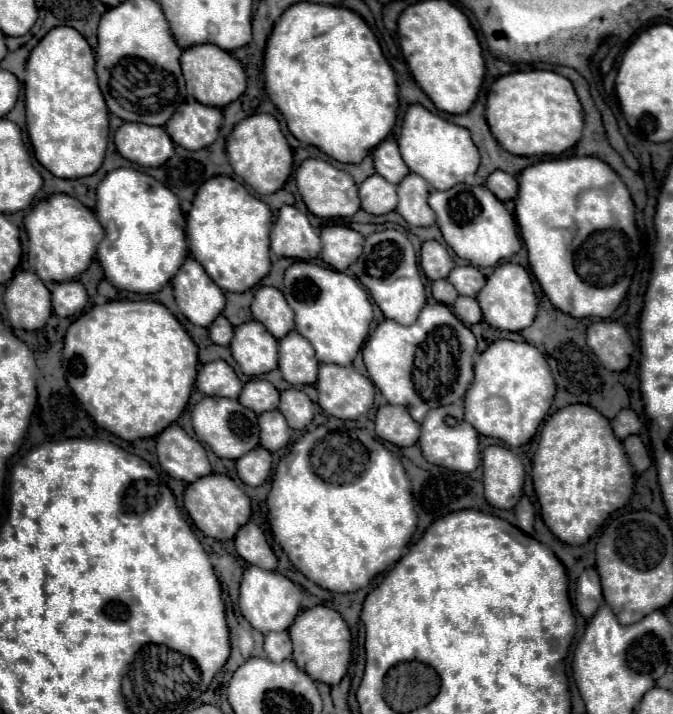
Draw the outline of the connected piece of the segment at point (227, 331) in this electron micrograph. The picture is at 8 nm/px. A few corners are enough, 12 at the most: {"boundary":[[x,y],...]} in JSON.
{"boundary":[[224,315],[208,327],[216,345],[230,345],[234,327]]}

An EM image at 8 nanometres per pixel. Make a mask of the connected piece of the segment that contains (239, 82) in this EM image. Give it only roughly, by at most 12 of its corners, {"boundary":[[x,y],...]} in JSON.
{"boundary":[[216,45],[182,53],[186,87],[222,109],[246,89],[240,61]]}

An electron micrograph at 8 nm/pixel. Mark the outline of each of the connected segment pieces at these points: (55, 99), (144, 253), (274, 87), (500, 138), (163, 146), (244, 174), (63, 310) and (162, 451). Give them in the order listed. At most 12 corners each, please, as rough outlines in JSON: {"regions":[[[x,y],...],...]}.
{"regions":[[[54,27],[26,63],[26,123],[50,173],[100,169],[94,52]],[[136,169],[96,191],[98,261],[158,293],[186,259],[178,197]],[[296,3],[264,87],[296,139],[362,163],[396,123],[366,21]],[[554,71],[494,81],[486,119],[514,155],[582,137],[572,83]],[[122,123],[118,153],[142,167],[174,155],[162,127]],[[272,115],[242,119],[228,161],[256,193],[282,189],[292,149]],[[80,281],[52,285],[58,317],[74,317],[86,307]],[[180,425],[158,435],[160,467],[194,483],[210,473],[206,449]]]}

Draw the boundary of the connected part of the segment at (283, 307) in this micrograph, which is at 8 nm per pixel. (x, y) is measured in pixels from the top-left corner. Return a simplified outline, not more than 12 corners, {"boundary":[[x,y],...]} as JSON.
{"boundary":[[260,287],[252,317],[282,339],[294,329],[294,311],[274,287]]}

